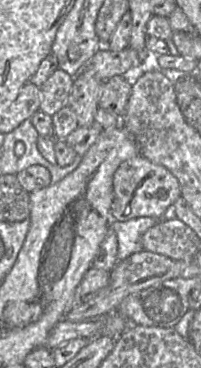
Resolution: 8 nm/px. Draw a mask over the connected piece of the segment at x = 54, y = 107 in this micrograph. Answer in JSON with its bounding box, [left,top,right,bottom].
[40,68,74,115]

